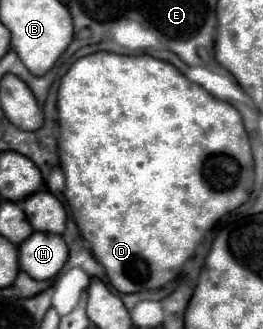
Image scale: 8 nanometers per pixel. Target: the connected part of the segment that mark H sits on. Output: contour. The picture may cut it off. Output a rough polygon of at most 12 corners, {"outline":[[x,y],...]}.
{"outline":[[33,233],[19,247],[29,277],[53,279],[69,249],[61,235]]}

